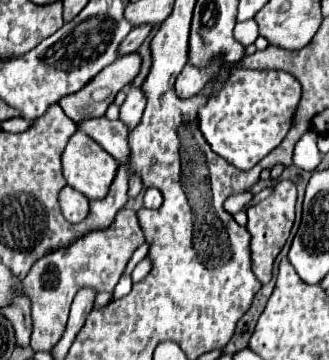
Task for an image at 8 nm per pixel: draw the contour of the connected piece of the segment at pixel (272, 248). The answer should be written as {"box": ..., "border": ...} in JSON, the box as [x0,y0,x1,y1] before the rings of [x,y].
{"box":[246,179,296,283],"border":[[[284,179],[274,187],[274,193],[268,199],[264,199],[262,203],[258,203],[246,211],[248,213],[246,227],[254,239],[254,245],[250,245],[252,271],[254,271],[254,275],[258,275],[260,283],[268,283],[272,277],[272,263],[274,263],[276,255],[280,253],[280,249],[284,247],[284,243],[290,235],[292,223],[294,223],[294,205],[296,205],[296,185],[292,181]]]}

